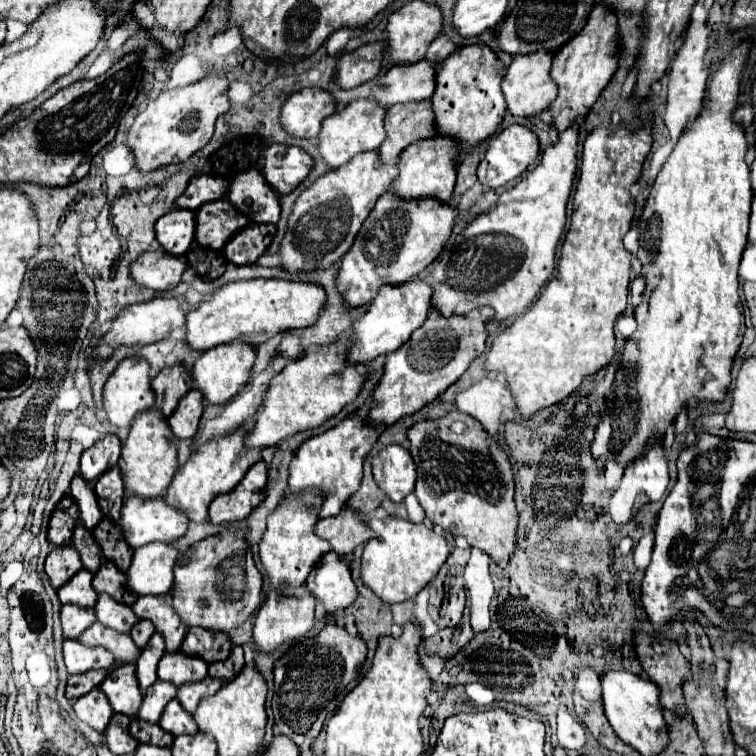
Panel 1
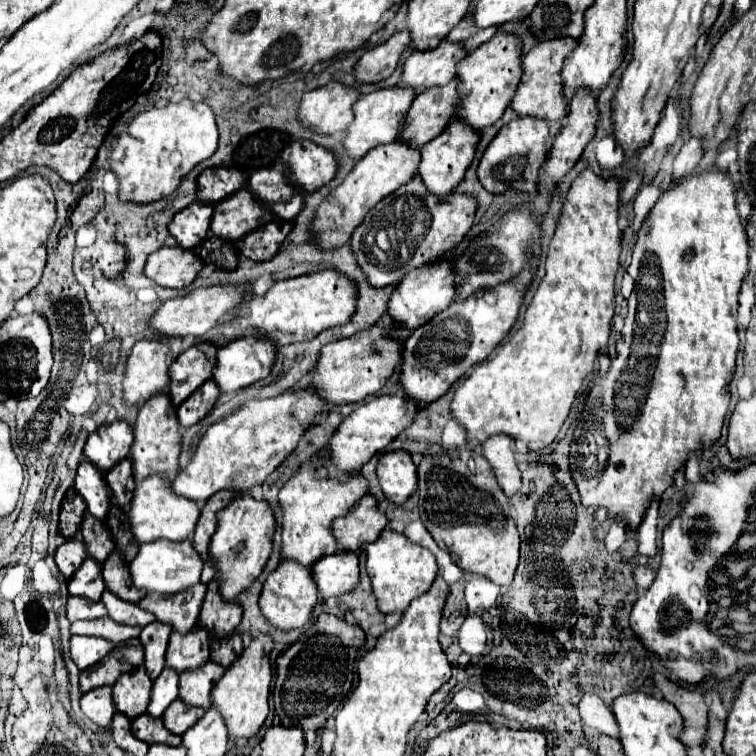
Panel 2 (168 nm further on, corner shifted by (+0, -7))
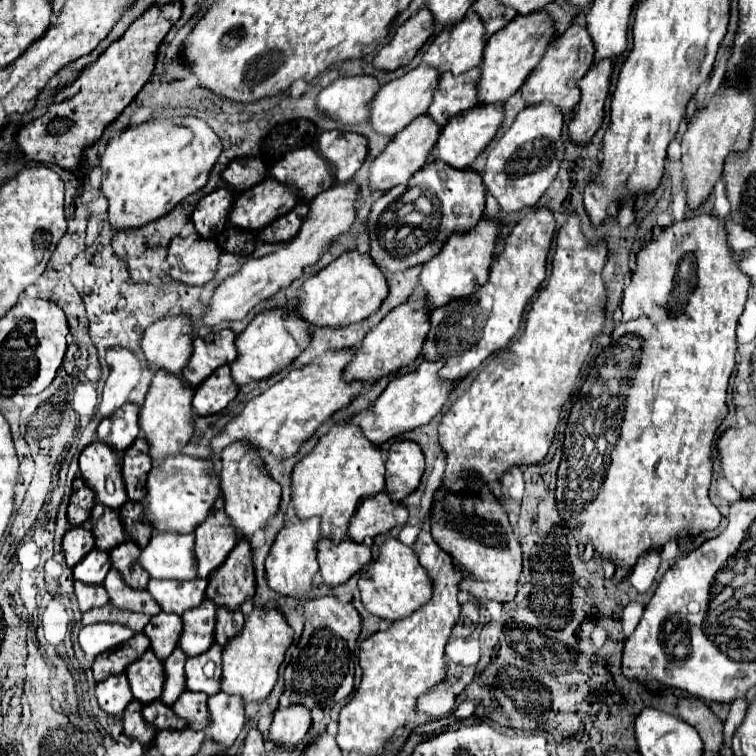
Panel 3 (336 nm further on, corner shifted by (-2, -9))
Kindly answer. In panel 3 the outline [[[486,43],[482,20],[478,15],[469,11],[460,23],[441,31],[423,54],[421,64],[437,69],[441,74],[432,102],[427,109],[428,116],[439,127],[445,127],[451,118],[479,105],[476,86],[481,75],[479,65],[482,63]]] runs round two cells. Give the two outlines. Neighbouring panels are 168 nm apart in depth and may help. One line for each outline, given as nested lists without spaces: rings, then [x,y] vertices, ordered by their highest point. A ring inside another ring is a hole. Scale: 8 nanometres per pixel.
[[[469,11],[461,20],[453,26],[445,28],[439,35],[430,43],[430,47],[423,54],[421,64],[429,65],[437,69],[440,74],[452,72],[454,75],[464,74],[470,69],[479,67],[482,63],[484,46],[487,40],[485,39],[485,27],[478,15]]]
[[[479,67],[457,76],[452,72],[441,74],[427,109],[431,120],[443,128],[451,118],[479,105],[476,86],[480,75]]]

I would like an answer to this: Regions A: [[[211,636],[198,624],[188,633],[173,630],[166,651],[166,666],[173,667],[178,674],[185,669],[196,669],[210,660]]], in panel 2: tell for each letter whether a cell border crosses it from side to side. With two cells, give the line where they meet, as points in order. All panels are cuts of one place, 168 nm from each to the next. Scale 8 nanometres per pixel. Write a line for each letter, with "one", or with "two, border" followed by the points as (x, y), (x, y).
A: one

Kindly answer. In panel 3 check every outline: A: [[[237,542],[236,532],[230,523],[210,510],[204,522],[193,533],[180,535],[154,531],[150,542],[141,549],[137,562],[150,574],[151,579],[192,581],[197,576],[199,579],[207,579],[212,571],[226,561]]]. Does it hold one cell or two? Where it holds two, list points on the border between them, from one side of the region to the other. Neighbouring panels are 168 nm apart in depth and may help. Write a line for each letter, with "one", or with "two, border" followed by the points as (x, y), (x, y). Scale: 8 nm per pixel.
A: two, border (193, 533), (193, 553), (197, 575)

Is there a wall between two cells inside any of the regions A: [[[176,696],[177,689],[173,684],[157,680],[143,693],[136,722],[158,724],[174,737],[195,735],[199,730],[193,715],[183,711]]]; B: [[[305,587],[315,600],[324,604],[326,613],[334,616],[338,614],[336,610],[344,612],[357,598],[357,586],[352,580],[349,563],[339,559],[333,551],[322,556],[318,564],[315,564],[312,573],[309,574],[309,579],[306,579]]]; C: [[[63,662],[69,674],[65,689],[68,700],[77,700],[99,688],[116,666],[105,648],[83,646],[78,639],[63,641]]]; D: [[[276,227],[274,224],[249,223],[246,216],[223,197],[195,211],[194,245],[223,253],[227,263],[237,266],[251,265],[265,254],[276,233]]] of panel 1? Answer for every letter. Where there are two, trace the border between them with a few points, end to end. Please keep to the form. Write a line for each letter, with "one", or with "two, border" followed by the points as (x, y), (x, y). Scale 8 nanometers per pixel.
A: two, border (175, 698), (165, 706), (157, 723)
B: one
C: two, border (108, 671), (93, 669), (81, 674), (69, 675)
D: two, border (249, 224), (240, 229), (223, 246), (221, 251)

